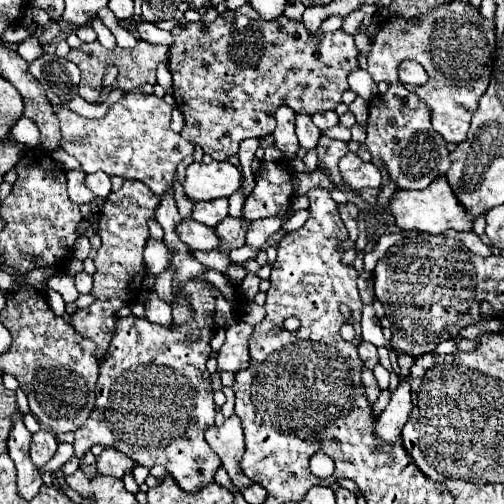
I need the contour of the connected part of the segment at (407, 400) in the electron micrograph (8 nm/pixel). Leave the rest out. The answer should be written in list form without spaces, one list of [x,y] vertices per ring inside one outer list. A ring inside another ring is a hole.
[[[399,380],[399,386],[395,388],[391,402],[383,410],[383,414],[377,420],[375,432],[381,436],[381,440],[393,444],[397,436],[401,434],[401,428],[409,420],[411,414],[411,386],[407,380]]]

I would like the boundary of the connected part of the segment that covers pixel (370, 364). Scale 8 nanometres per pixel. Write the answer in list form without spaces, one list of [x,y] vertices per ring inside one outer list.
[[[361,342],[359,344],[359,356],[361,356],[365,368],[369,368],[369,370],[373,370],[375,364],[379,362],[379,358],[377,358],[377,346],[373,346],[371,342]]]

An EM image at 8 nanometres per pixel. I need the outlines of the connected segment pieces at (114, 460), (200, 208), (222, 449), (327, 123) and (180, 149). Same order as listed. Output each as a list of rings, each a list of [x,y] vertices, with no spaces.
[[[107,448],[99,458],[97,458],[97,470],[103,476],[113,476],[113,478],[123,478],[135,468],[135,460],[129,460],[123,452],[117,452],[115,448]]]
[[[227,200],[197,202],[193,206],[193,220],[201,222],[205,226],[217,226],[227,214],[229,214],[229,202]]]
[[[235,414],[227,418],[223,426],[209,426],[205,430],[205,438],[213,452],[221,458],[225,470],[229,472],[229,478],[239,490],[253,484],[253,480],[249,480],[241,470],[241,458],[245,454],[245,436],[241,420]]]
[[[319,112],[313,116],[313,124],[319,128],[319,130],[327,130],[327,128],[333,128],[339,124],[339,116],[335,112]]]
[[[141,88],[129,92],[119,102],[115,102],[107,116],[101,120],[89,120],[67,108],[59,110],[61,126],[61,148],[79,160],[85,174],[105,172],[109,176],[121,176],[125,180],[139,180],[147,184],[159,198],[173,188],[177,166],[185,156],[193,154],[193,144],[169,128],[171,106],[155,94],[143,96]]]

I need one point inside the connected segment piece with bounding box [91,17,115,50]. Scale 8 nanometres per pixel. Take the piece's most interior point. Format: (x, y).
(104, 36)

